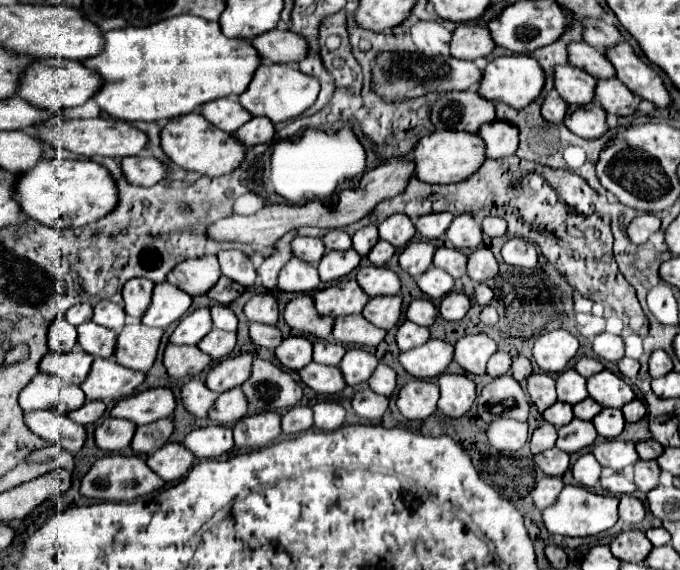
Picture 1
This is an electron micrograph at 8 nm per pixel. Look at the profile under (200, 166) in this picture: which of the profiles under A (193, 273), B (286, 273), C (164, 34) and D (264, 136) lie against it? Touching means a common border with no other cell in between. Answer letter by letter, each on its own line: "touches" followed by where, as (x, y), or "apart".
A: apart
B: apart
C: touches (179, 116)
D: touches (239, 140)

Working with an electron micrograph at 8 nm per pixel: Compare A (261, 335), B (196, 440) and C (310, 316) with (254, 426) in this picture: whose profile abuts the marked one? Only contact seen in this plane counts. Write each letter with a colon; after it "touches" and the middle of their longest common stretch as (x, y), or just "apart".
A: apart
B: touches (233, 438)
C: apart

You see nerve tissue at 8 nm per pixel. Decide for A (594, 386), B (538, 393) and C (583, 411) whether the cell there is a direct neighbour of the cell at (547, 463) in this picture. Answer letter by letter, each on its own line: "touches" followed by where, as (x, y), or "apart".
A: apart
B: apart
C: apart

